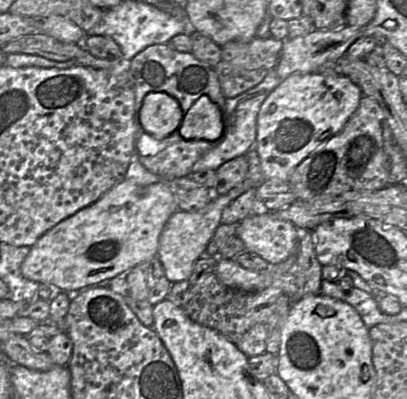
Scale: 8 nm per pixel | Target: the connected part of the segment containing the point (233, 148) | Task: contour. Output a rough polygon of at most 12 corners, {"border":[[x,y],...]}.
{"border":[[272,69],[255,87],[226,98],[223,141],[192,172],[217,170],[254,147],[257,117],[283,81]]}

